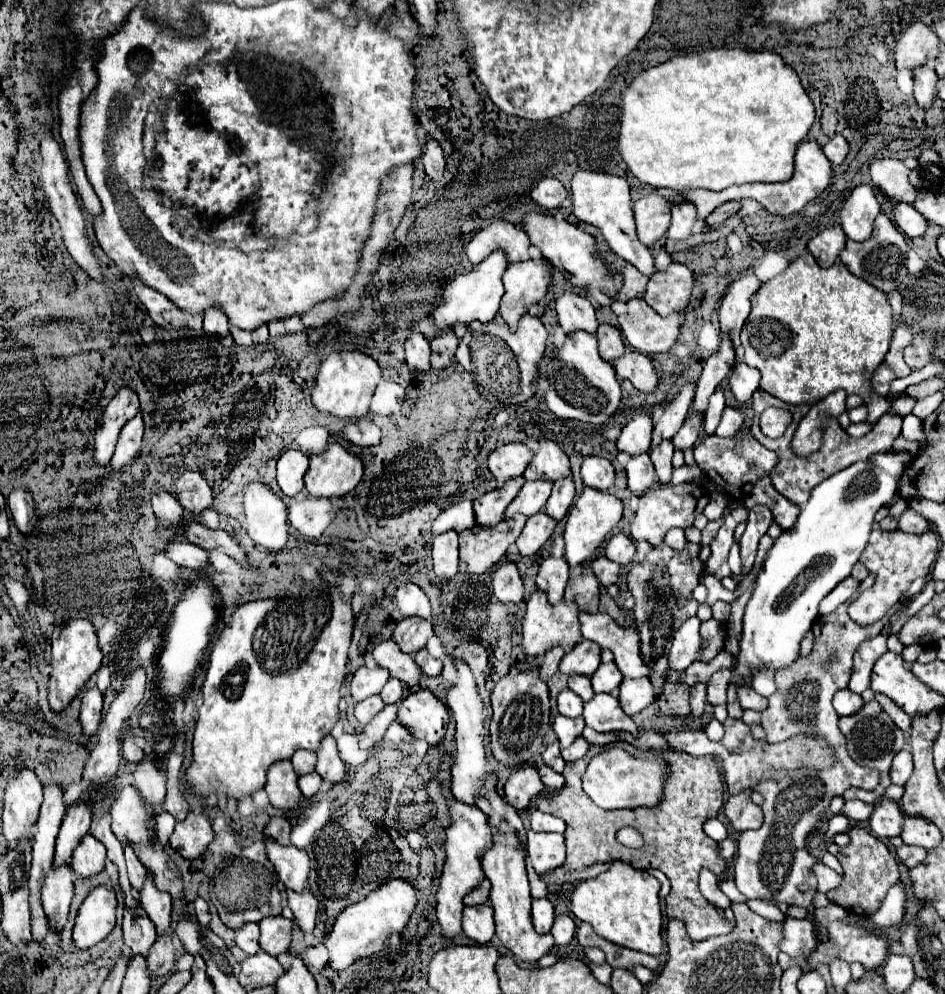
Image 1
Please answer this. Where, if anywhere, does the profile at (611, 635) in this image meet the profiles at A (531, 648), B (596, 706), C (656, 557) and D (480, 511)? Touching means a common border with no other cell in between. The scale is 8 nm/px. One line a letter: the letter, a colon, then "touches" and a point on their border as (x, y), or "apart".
A: touches (579, 625)
B: apart
C: touches (639, 649)
D: apart

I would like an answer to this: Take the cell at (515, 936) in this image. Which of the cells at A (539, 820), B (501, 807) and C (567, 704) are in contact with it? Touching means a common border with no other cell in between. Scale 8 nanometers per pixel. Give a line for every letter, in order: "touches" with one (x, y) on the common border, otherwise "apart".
A: apart
B: touches (513, 832)
C: apart

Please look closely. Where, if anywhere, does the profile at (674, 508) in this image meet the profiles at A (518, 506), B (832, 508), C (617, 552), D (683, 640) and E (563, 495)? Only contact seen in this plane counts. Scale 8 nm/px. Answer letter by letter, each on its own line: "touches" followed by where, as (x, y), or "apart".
A: apart
B: apart
C: touches (630, 537)
D: apart
E: apart

